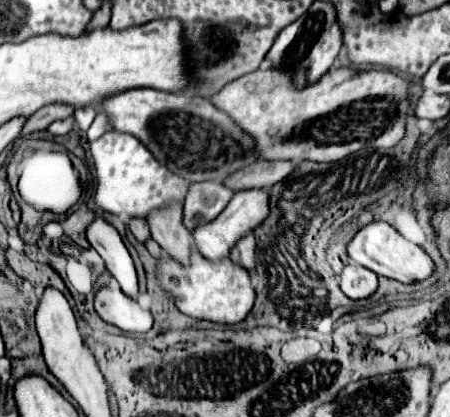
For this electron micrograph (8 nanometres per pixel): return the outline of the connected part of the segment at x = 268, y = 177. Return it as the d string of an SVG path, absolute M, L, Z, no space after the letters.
M272 67L256 69L226 85L212 97L212 103L256 139L262 159L270 159L256 161L228 177L224 183L236 191L268 189L292 173L292 161L272 159L340 161L364 147L392 147L406 135L406 117L412 111L410 81L392 71L360 73L350 67L332 69L304 89L292 85L292 73Z

